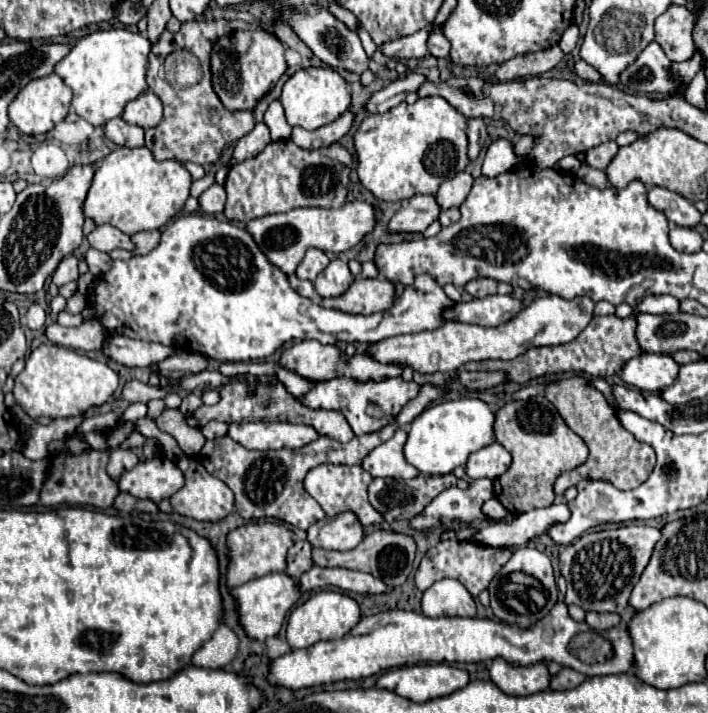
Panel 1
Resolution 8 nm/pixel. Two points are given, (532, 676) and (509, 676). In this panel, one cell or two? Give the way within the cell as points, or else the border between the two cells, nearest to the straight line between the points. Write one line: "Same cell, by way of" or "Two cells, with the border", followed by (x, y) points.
Same cell, by way of (518, 671)

